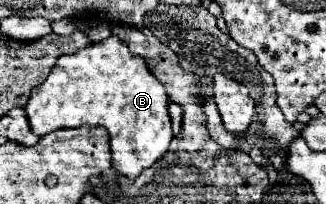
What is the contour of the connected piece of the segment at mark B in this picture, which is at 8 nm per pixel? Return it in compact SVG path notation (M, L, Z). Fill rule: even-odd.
M111 35L103 43L61 55L49 77L33 89L25 113L35 135L45 135L59 127L105 127L111 137L113 167L119 175L135 179L169 149L173 131L167 107L165 85L151 73L145 59L131 55L127 45L117 35Z

